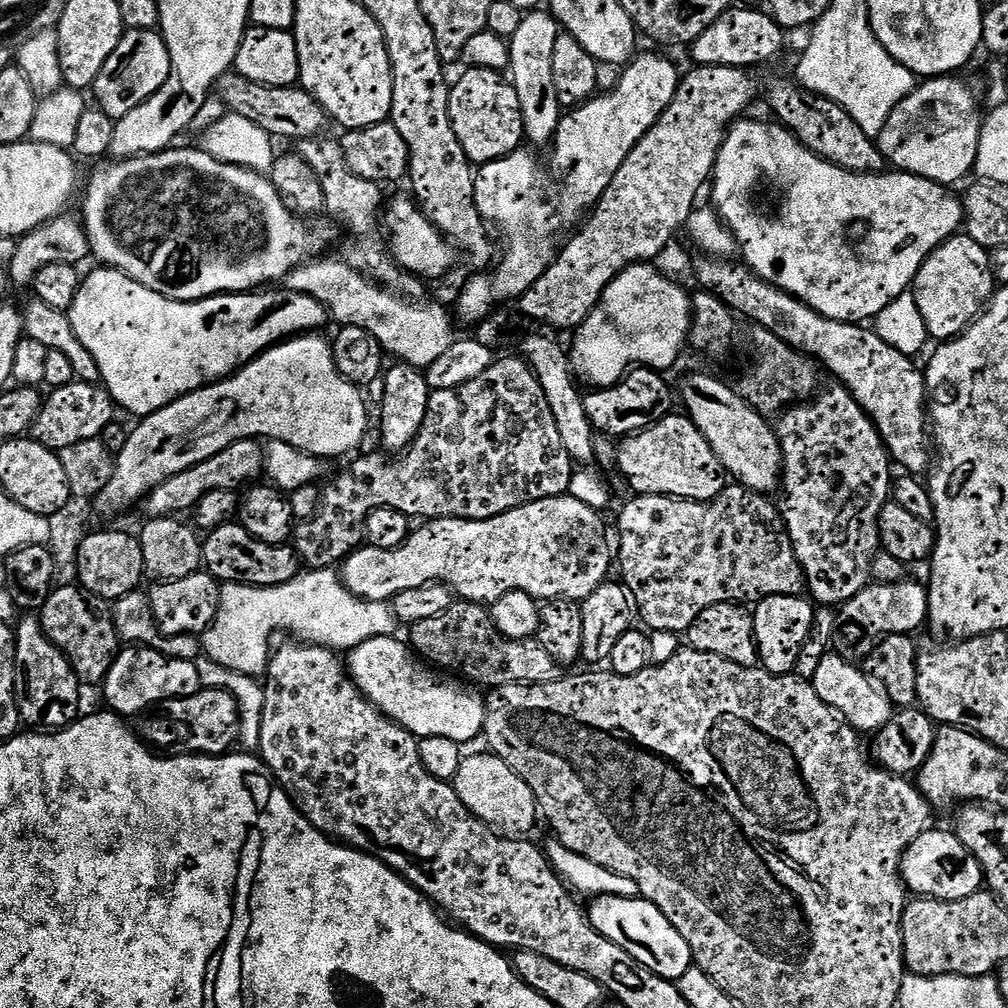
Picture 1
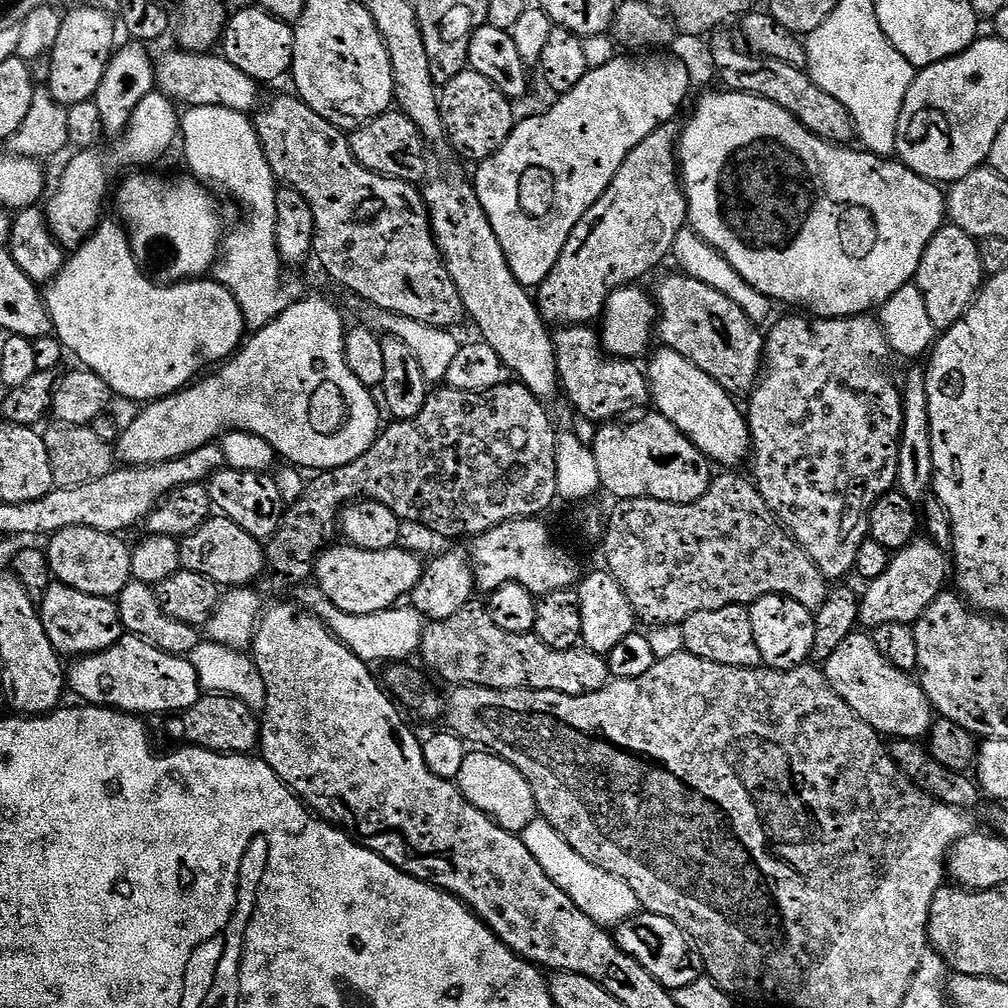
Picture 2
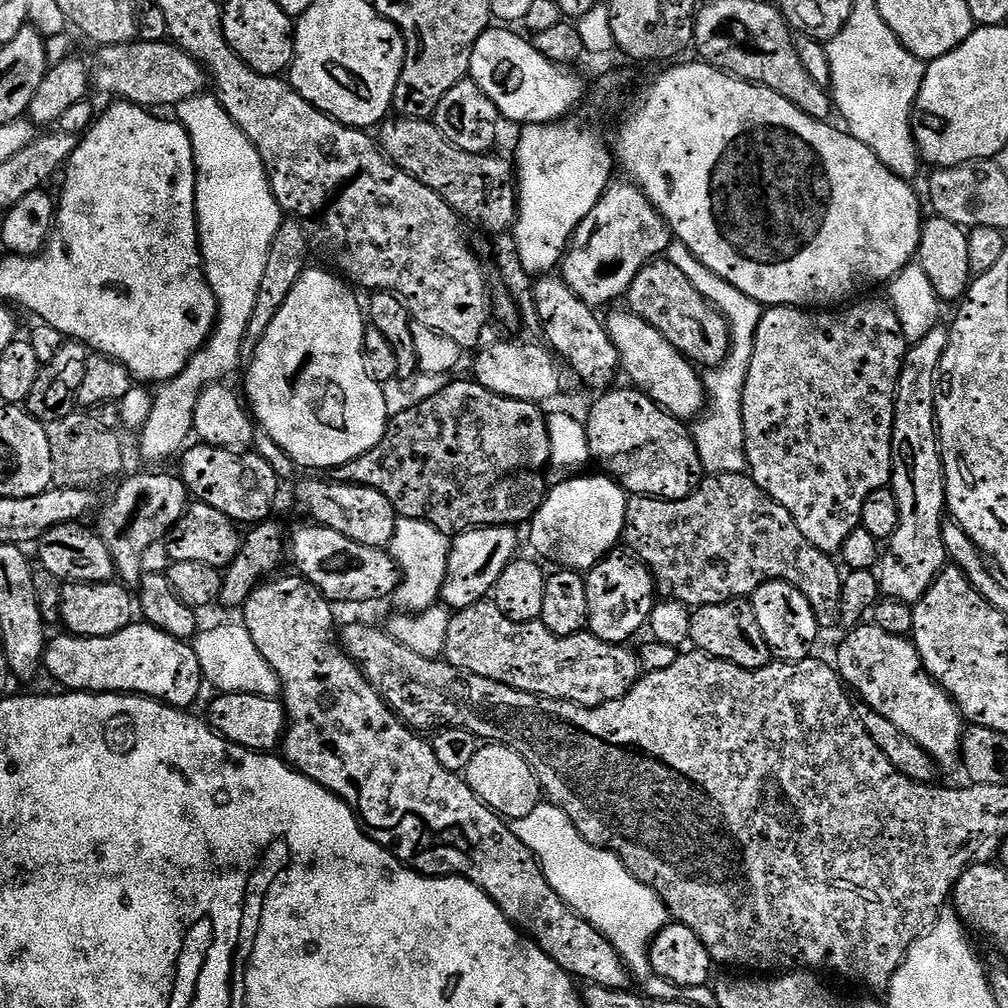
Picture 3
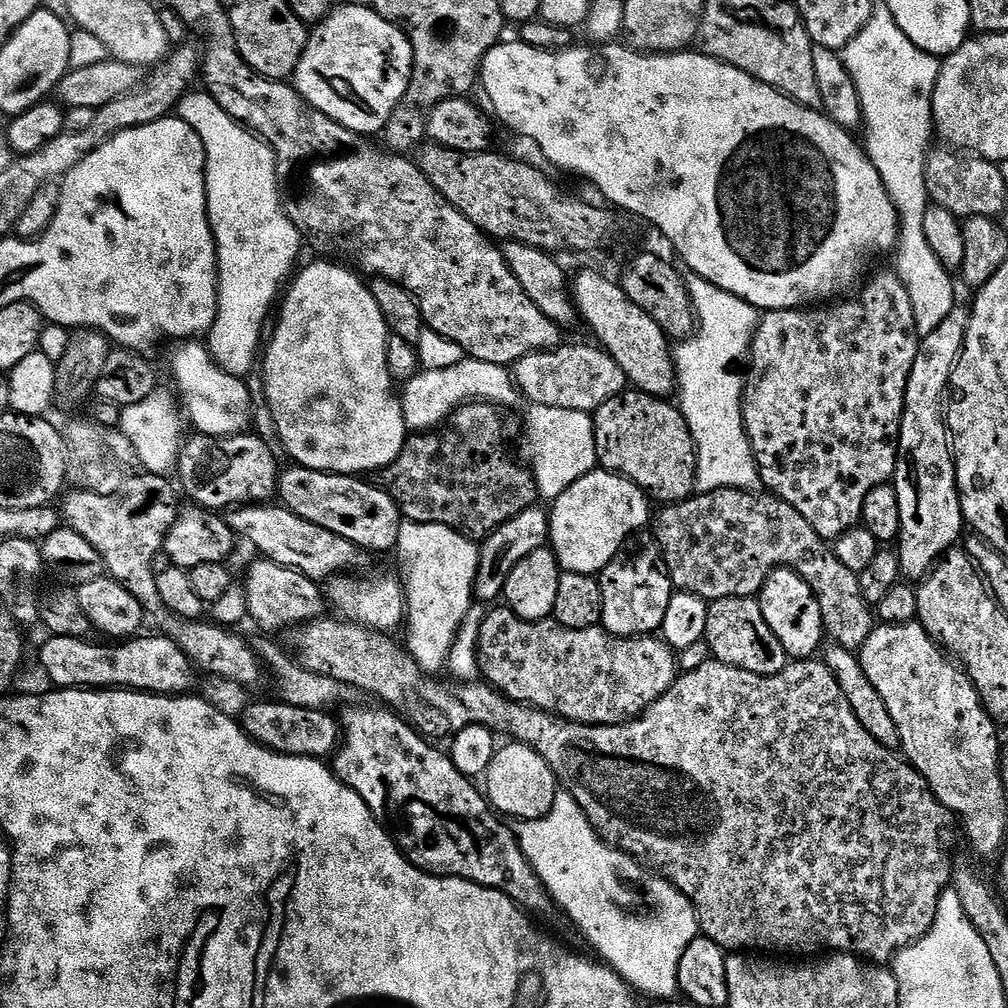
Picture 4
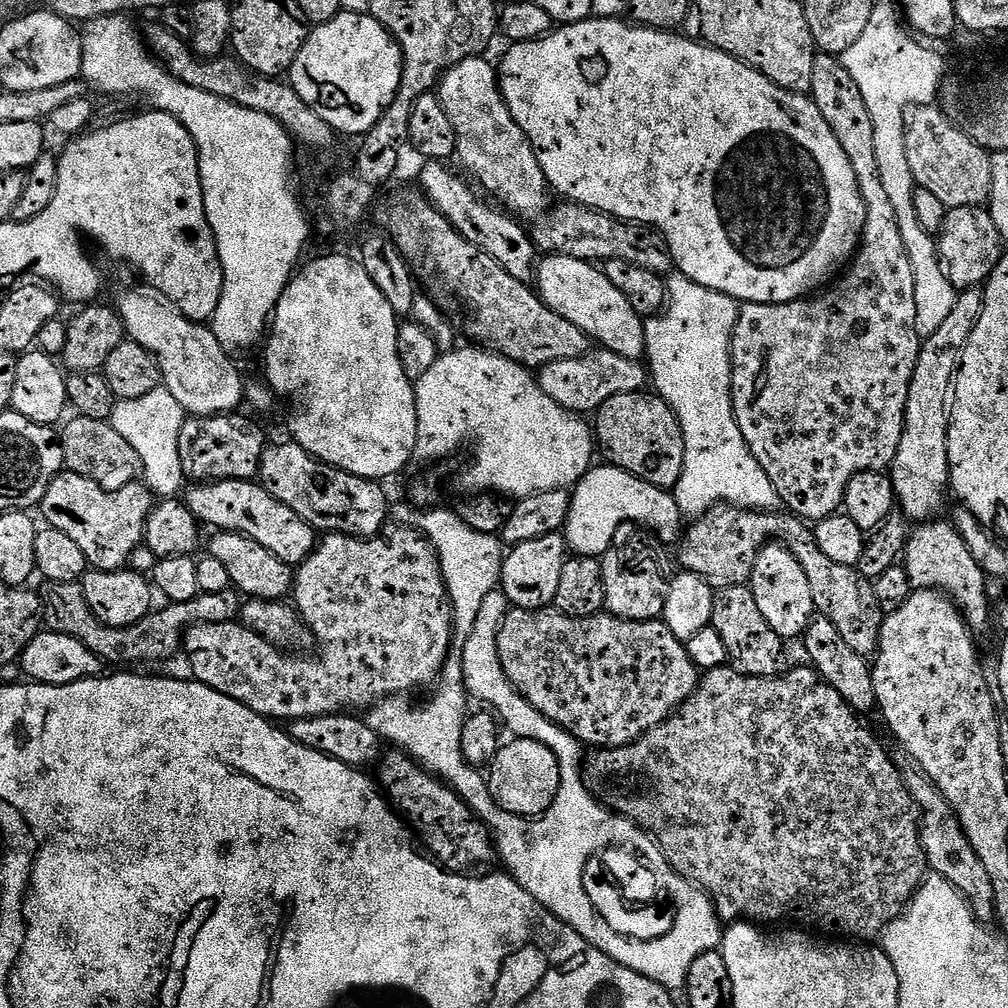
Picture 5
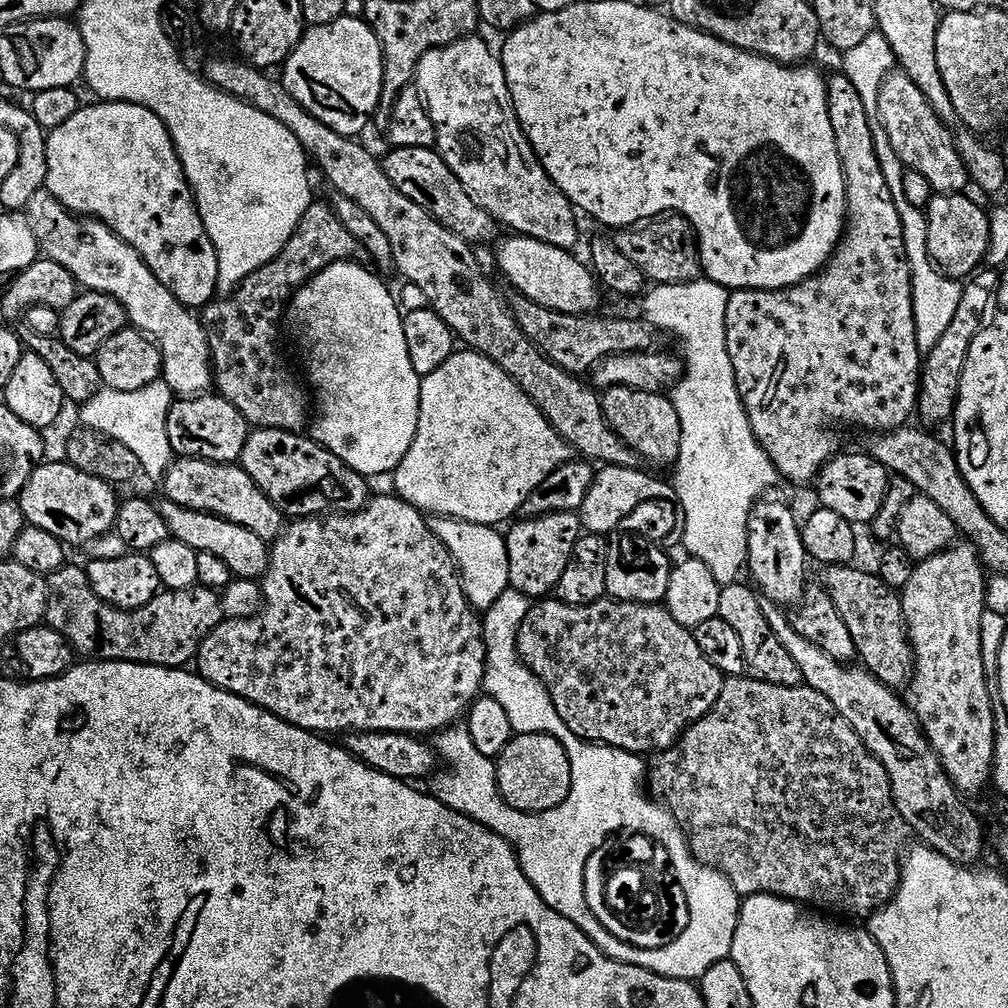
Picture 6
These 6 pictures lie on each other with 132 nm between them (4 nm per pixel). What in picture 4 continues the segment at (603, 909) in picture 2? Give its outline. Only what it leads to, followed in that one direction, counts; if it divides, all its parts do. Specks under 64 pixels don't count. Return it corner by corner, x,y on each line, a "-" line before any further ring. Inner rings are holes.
557,791
551,810
542,819
521,820
515,827
514,835
521,854
544,884
551,903
555,907
557,904
576,923
577,930
597,952
595,955
637,993
645,992
660,1000
677,995
680,959
686,946
694,942
700,932
700,921
696,918
693,904
663,876
657,876
627,852
611,847
568,792
-
616,880
620,880
620,890
624,888
624,892
642,892
648,886
648,890
654,892
658,914
630,918
614,908
608,918
602,910
604,896
592,894
592,886
596,886
596,882
614,884

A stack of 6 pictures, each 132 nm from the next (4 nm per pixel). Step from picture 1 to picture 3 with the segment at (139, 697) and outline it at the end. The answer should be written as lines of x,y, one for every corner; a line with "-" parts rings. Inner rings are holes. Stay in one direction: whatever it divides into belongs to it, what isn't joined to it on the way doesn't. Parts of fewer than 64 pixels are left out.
134,622
126,630
106,638
63,635
47,641
43,663
46,672
48,668
49,674
61,684
61,689
149,696
151,700
181,710
191,709
191,704
200,696
204,678
193,645
175,640
161,628
147,622

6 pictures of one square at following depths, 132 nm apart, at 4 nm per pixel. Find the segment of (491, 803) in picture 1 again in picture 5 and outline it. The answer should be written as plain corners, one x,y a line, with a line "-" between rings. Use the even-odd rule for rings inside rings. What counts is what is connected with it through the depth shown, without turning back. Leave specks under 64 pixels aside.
509,739
509,744
499,749
490,761
486,772
486,783
490,794
496,799
496,805
515,816
535,818
540,816
554,802
560,785
562,764
556,761
556,752
551,748
542,746
542,742
533,740

